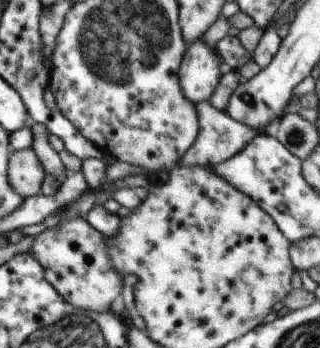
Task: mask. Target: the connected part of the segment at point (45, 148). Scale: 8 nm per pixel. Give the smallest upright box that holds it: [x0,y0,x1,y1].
[32,122,68,184]

